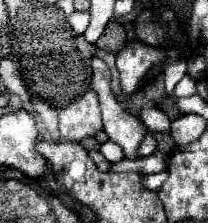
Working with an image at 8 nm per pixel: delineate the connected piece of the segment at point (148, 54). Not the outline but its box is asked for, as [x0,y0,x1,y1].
[116,42,164,95]

